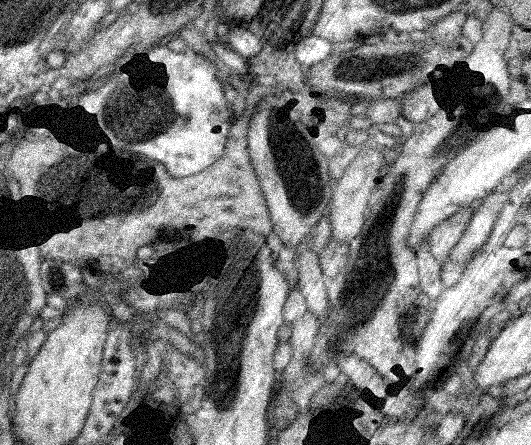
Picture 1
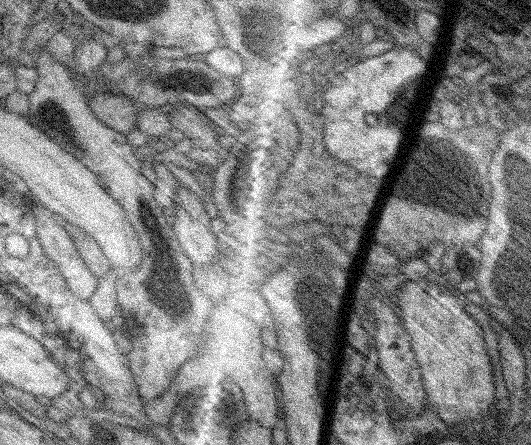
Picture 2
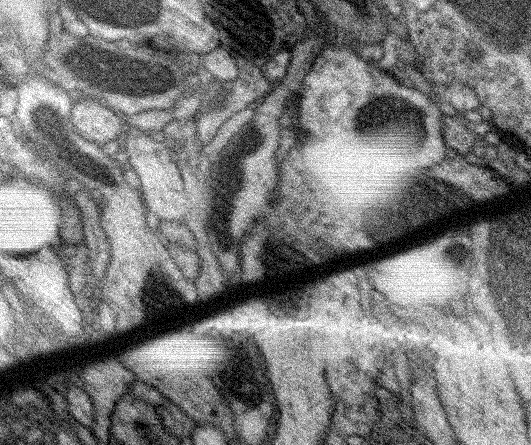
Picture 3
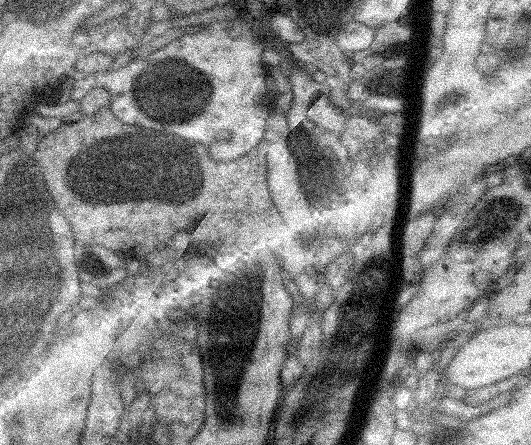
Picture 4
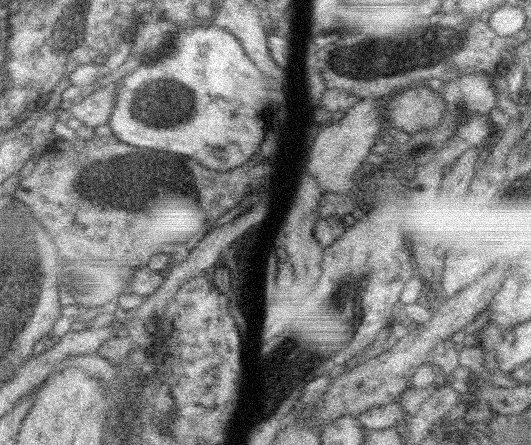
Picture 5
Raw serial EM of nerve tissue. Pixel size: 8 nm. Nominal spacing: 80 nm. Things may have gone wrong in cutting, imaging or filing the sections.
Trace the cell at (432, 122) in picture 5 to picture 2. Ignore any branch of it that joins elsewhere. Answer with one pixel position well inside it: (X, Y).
(117, 111)

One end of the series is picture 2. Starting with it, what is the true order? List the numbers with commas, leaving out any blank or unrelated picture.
2, 1, 4, 3, 5

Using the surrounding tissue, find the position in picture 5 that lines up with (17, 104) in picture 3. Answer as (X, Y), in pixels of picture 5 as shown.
(494, 90)

